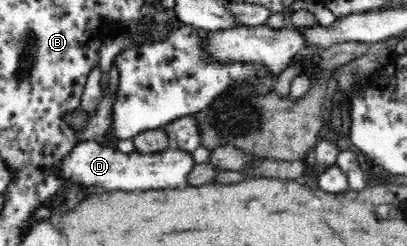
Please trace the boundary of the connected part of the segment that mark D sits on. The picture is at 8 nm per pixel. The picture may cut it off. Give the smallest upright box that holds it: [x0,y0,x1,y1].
[55,140,195,192]

